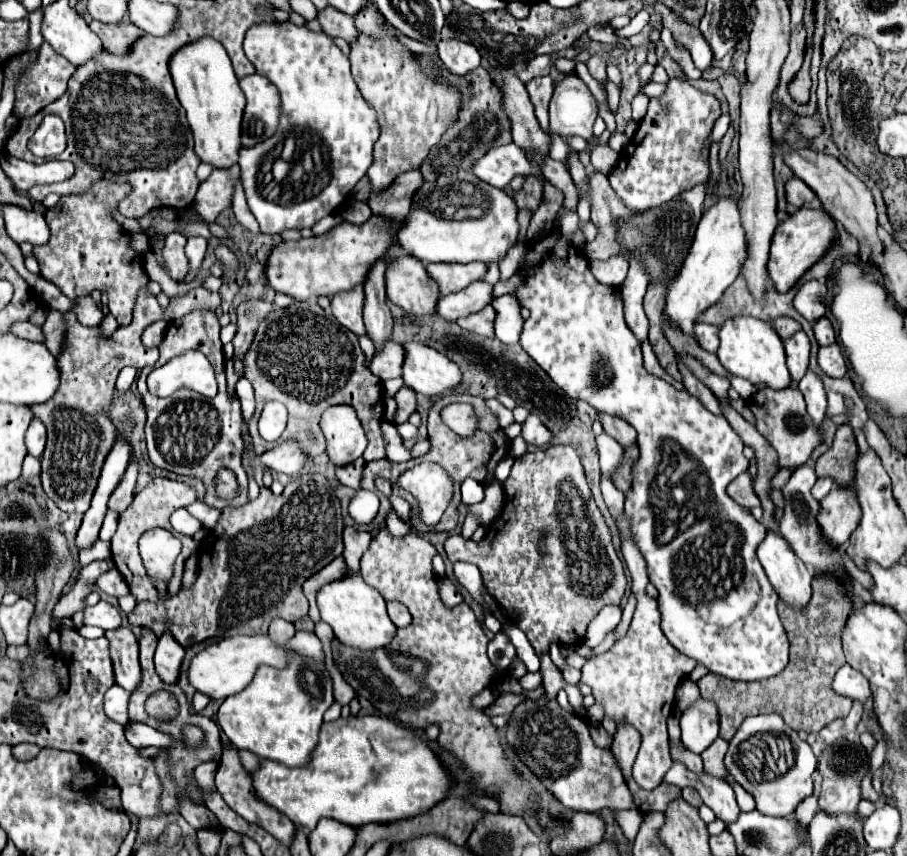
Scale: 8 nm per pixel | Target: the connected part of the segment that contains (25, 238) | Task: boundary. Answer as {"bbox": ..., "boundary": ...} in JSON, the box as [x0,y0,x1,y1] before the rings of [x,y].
{"bbox":[4,205,50,247],"boundary":[[[4,205],[4,221],[8,235],[18,245],[30,243],[32,247],[40,247],[50,241],[50,227],[44,215],[36,211],[24,211],[16,205]]]}

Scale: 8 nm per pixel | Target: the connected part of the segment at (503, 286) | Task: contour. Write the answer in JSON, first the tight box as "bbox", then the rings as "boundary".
{"bbox":[493,274,522,298],"boundary":[[[514,274],[506,281],[498,281],[493,287],[493,298],[513,293],[522,283],[520,274]]]}

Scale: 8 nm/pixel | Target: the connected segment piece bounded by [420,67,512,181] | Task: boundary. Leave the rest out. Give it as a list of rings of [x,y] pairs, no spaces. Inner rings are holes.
[[[438,67],[438,71],[452,85],[460,87],[462,109],[460,109],[460,117],[458,117],[456,125],[450,127],[448,133],[444,133],[444,139],[432,149],[428,161],[424,161],[424,165],[420,167],[424,181],[432,181],[432,177],[438,177],[440,173],[454,173],[458,169],[468,171],[472,167],[472,163],[478,157],[482,157],[492,145],[506,145],[508,141],[512,141],[510,121],[508,121],[508,117],[504,117],[504,111],[500,109],[500,93],[496,93],[496,87],[492,85],[492,79],[488,77],[488,71],[484,71],[484,67],[478,67],[472,73],[466,73],[462,77],[450,75],[446,71],[442,71],[440,67]]]

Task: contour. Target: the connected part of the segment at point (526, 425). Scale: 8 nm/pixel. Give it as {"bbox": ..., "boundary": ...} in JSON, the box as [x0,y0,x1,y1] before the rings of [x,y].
{"bbox":[522,415,552,447],"boundary":[[[528,415],[528,419],[522,423],[522,437],[526,443],[542,447],[550,441],[552,433],[548,433],[548,429],[542,425],[542,421],[536,415]]]}

